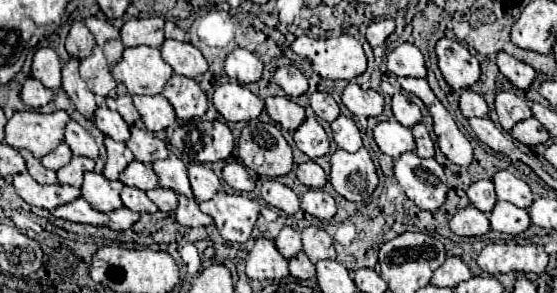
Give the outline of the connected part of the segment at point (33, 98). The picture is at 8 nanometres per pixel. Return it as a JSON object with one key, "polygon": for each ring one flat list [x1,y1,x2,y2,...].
{"polygon":[[30,76,30,78,26,78,20,96,22,96,22,102,28,104,30,108,42,108,52,100,54,92,50,88,46,88,40,80]]}

